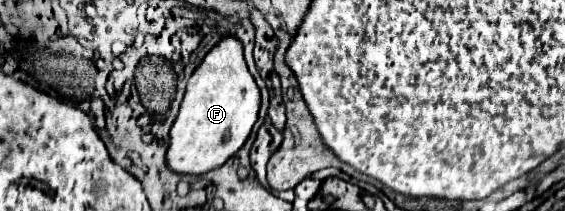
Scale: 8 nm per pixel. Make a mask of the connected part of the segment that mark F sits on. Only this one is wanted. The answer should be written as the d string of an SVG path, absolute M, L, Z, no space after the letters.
M223 36L187 80L185 98L171 126L167 164L179 174L205 174L227 162L247 140L257 120L261 94L247 70L243 44L237 36Z

